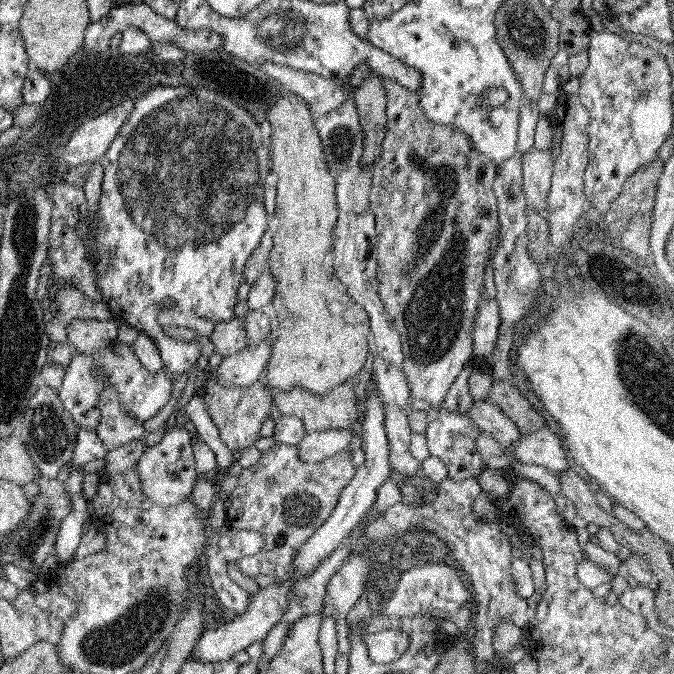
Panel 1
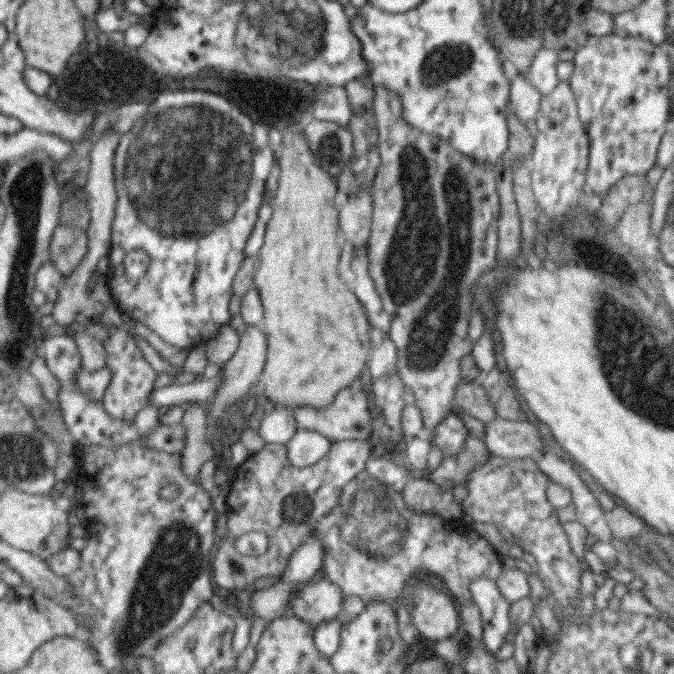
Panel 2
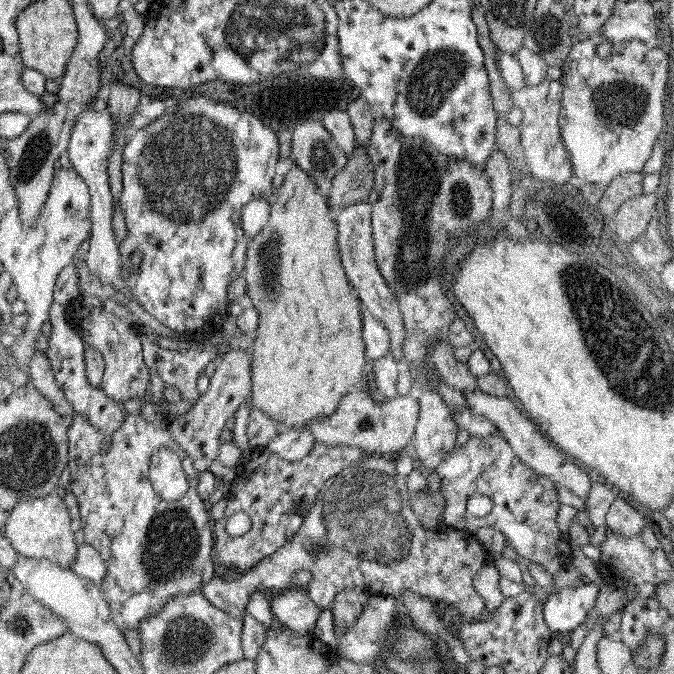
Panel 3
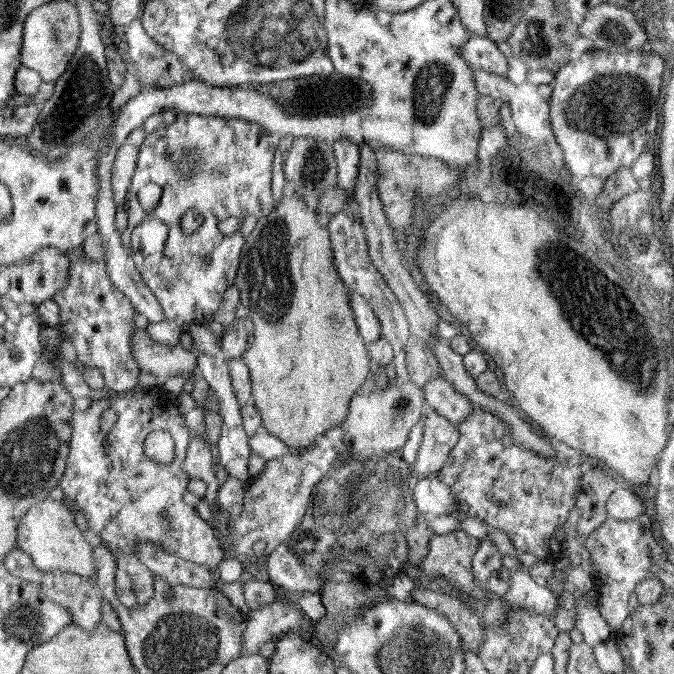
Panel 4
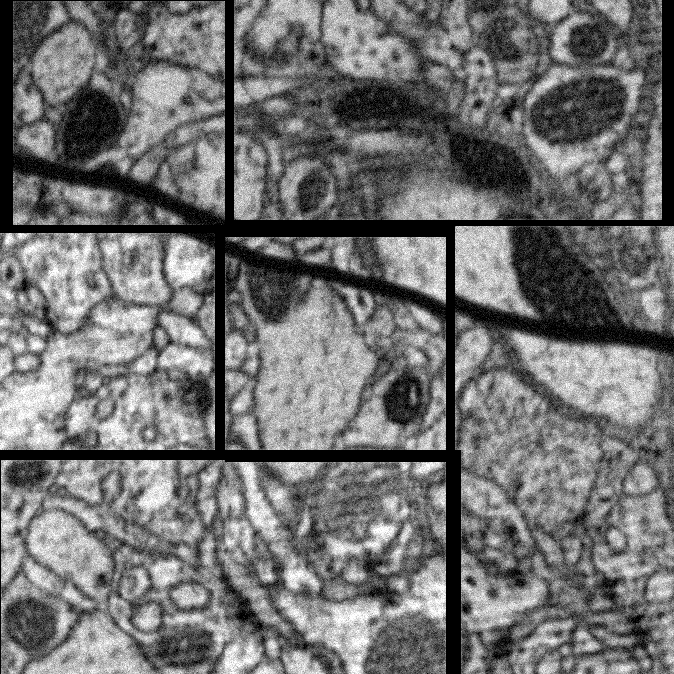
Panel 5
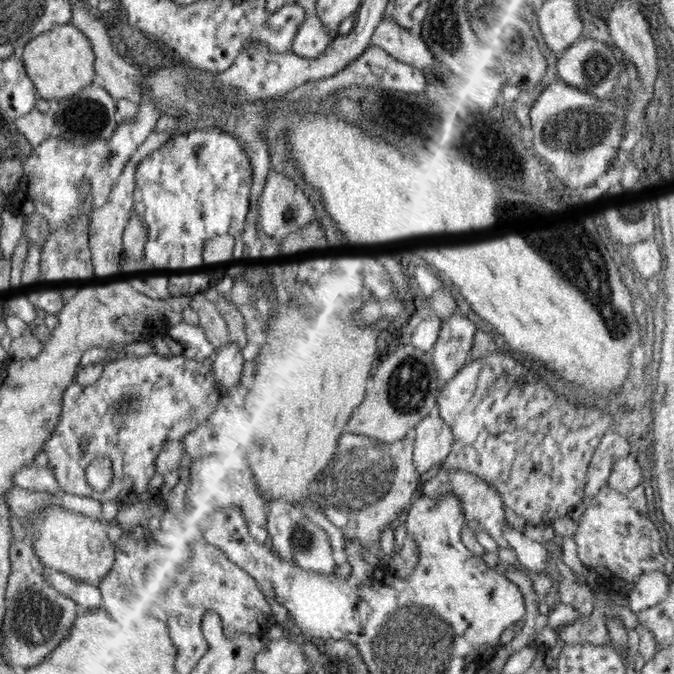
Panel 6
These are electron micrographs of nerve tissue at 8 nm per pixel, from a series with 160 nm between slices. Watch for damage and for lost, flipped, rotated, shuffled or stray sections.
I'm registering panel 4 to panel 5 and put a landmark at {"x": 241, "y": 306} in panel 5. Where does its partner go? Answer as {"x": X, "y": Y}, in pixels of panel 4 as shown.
{"x": 240, "y": 314}

